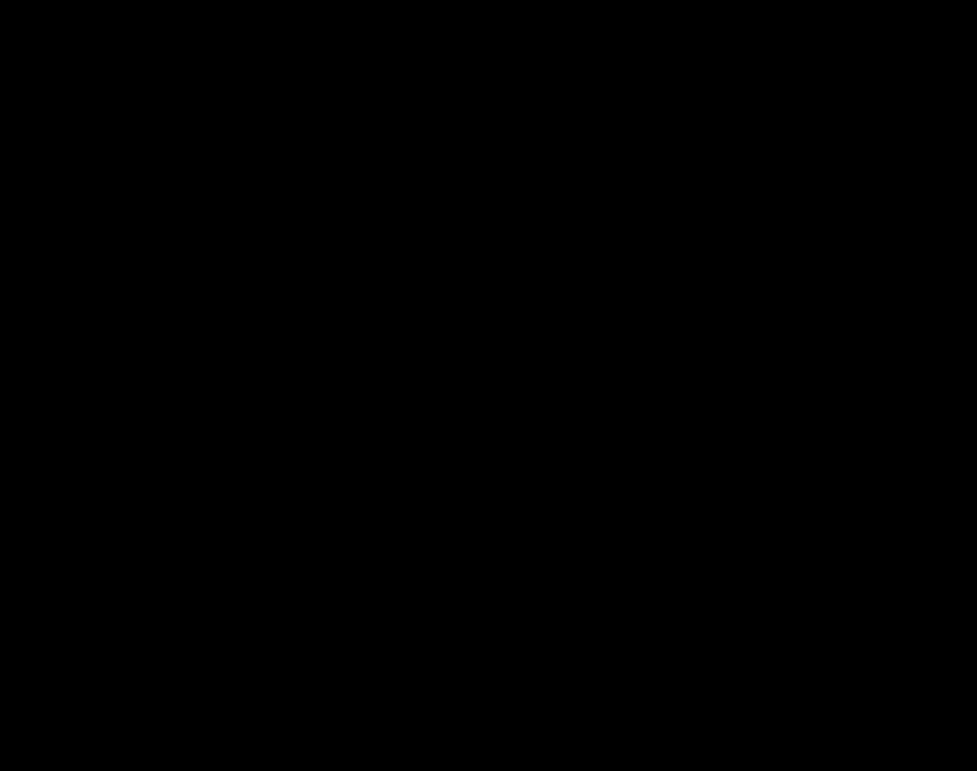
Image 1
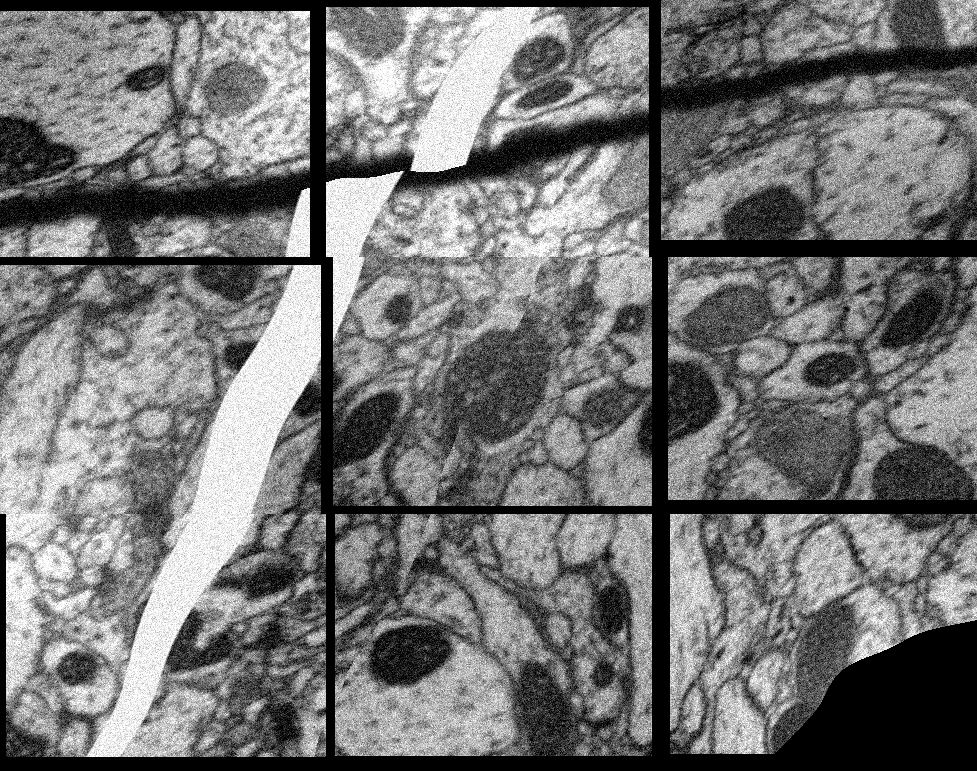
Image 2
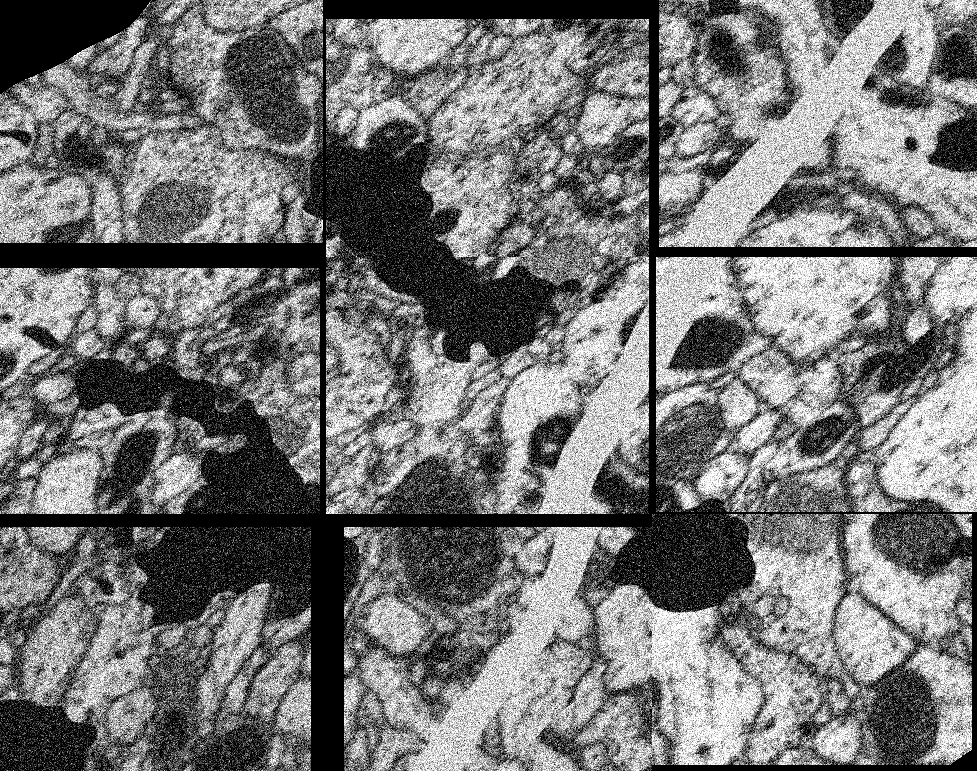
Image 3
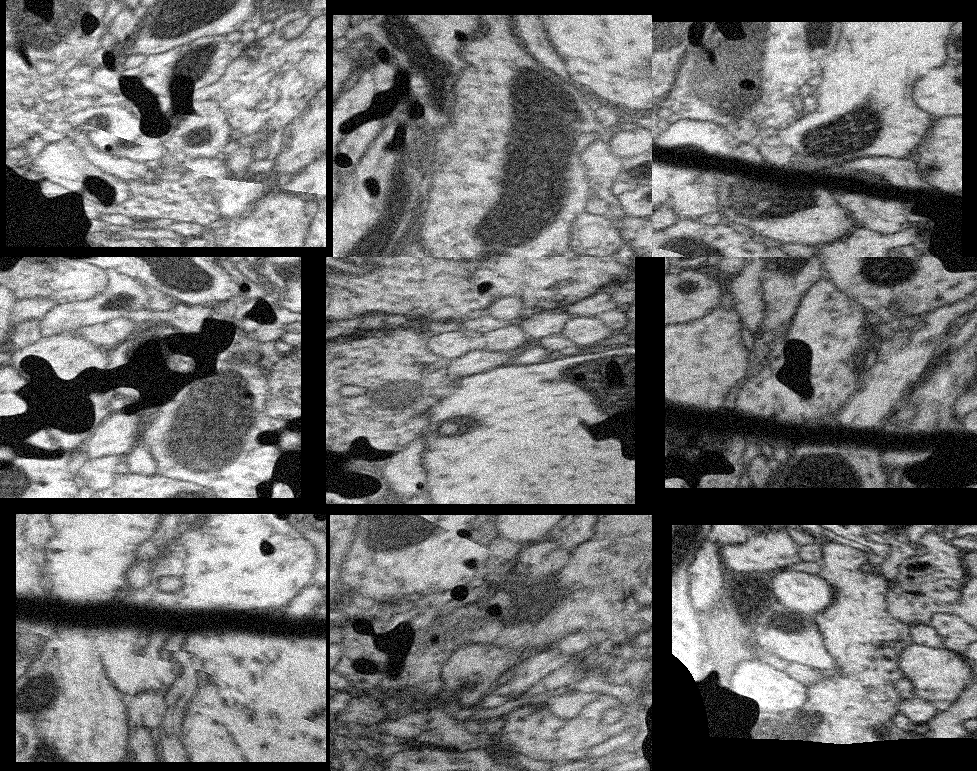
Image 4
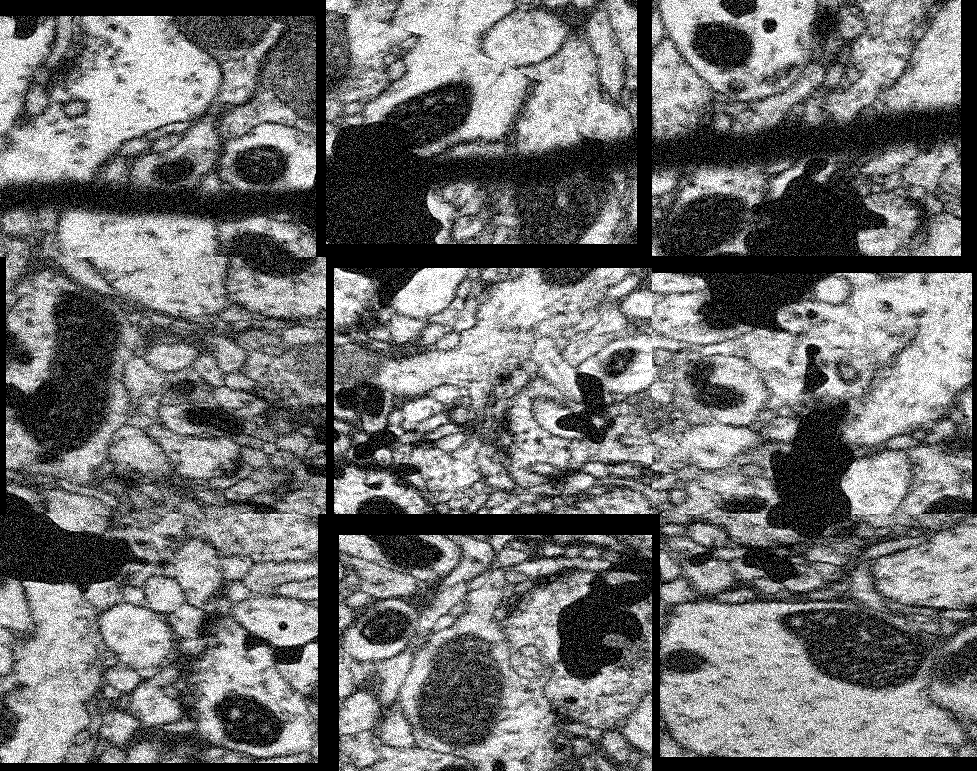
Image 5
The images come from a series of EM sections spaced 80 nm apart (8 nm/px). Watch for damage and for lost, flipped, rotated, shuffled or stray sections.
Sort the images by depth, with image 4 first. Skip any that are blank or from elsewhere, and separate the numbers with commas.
4, 5, 2, 3

